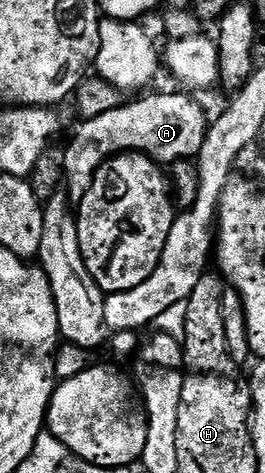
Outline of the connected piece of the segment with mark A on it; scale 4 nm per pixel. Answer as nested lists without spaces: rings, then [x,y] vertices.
[[[146,93],[134,99],[135,102],[120,104],[108,113],[80,123],[75,138],[63,150],[65,195],[68,200],[75,196],[75,206],[82,201],[79,196],[85,198],[96,170],[115,155],[147,155],[163,166],[198,157],[209,127],[209,116],[203,113],[202,106],[187,96],[153,93]]]

